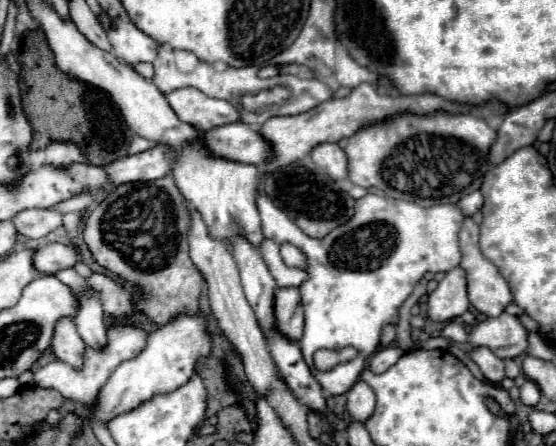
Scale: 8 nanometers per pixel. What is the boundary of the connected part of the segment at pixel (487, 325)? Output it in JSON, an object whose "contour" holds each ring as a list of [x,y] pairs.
{"contour":[[[504,312],[498,318],[480,322],[470,334],[470,344],[486,346],[502,360],[516,358],[528,348],[528,330],[516,316]]]}

